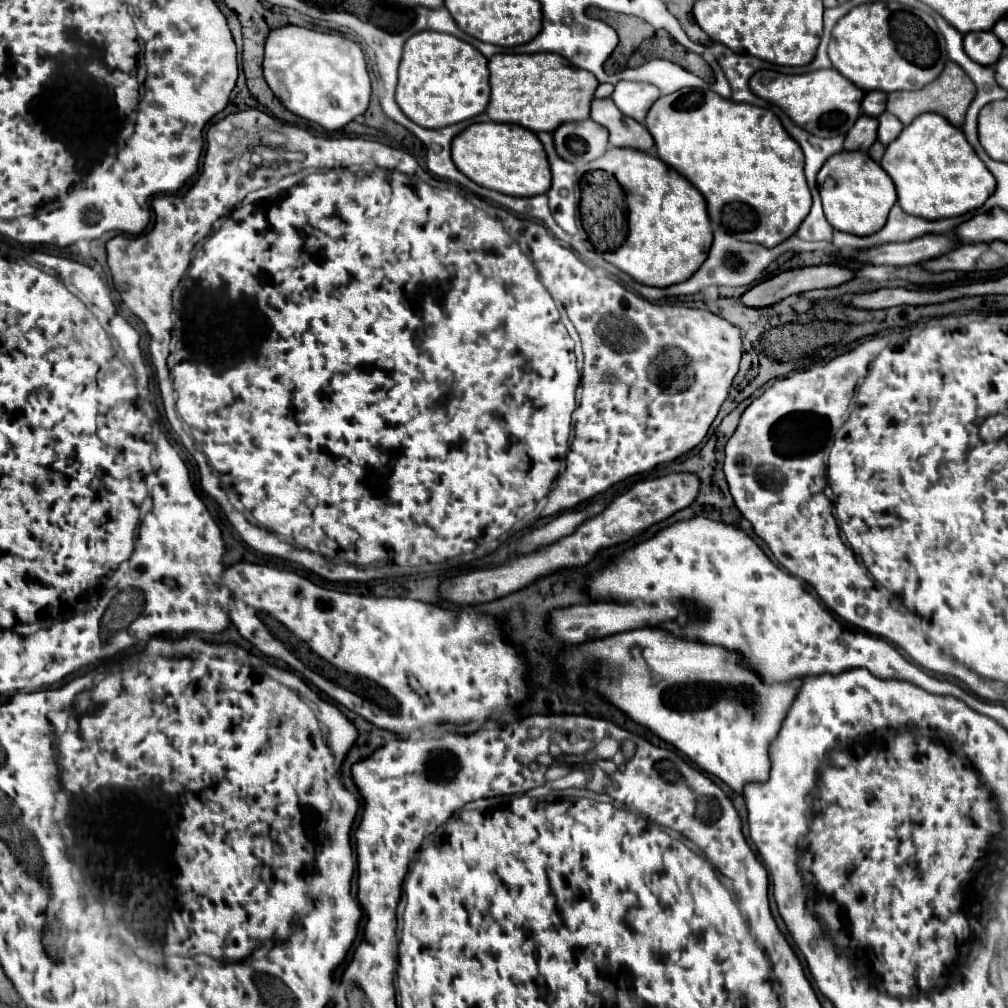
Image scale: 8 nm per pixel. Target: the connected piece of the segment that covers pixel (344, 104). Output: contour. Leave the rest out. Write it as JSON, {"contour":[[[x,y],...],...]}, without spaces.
{"contour":[[[283,26],[269,34],[265,44],[263,72],[269,88],[279,98],[279,102],[293,114],[321,124],[325,130],[341,130],[357,116],[365,114],[371,98],[371,80],[367,74],[365,54],[361,46],[339,32],[317,32],[301,26]]]}

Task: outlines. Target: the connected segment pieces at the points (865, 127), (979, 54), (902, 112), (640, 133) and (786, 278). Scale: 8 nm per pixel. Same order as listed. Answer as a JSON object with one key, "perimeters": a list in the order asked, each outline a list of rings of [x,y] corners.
{"perimeters":[[[[861,116],[855,126],[847,132],[845,138],[845,150],[859,150],[859,152],[867,152],[873,142],[877,140],[877,118],[871,116]]],[[[971,32],[963,36],[965,50],[969,58],[975,58],[975,62],[983,66],[993,66],[1003,52],[1003,44],[999,38],[995,38],[993,32]]],[[[949,62],[945,66],[943,74],[935,82],[923,86],[921,90],[915,90],[915,92],[891,92],[889,94],[889,100],[887,100],[887,110],[891,114],[895,114],[905,126],[911,124],[923,112],[939,112],[953,126],[961,128],[963,122],[965,122],[965,112],[967,112],[967,108],[969,108],[969,104],[971,104],[973,98],[975,98],[975,84],[963,72],[961,66],[957,66],[955,62]]],[[[611,98],[593,100],[591,118],[609,130],[611,146],[635,148],[643,152],[651,150],[653,146],[653,138],[649,130],[641,122],[623,116],[621,110],[615,106],[615,102],[611,102]]],[[[821,264],[821,266],[807,266],[781,272],[741,296],[741,302],[751,308],[765,308],[775,302],[781,302],[789,296],[797,296],[807,290],[815,288],[833,288],[853,280],[857,270],[839,266],[839,264]]]]}

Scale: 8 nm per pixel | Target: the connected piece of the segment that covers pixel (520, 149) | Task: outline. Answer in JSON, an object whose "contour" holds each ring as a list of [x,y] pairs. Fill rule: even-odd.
{"contour":[[[471,124],[457,134],[451,146],[455,166],[473,182],[483,188],[493,188],[509,196],[535,196],[545,194],[551,186],[551,172],[543,144],[531,130],[509,124]]]}

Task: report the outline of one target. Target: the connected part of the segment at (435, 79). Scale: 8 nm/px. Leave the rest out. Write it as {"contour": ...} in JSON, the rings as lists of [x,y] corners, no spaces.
{"contour":[[[431,30],[407,40],[399,66],[397,104],[415,124],[423,128],[437,128],[433,124],[441,124],[445,128],[483,114],[489,102],[489,90],[487,58],[471,44],[457,36]]]}

